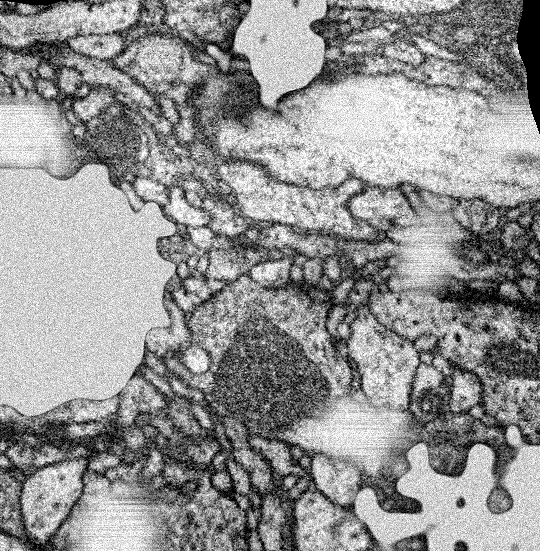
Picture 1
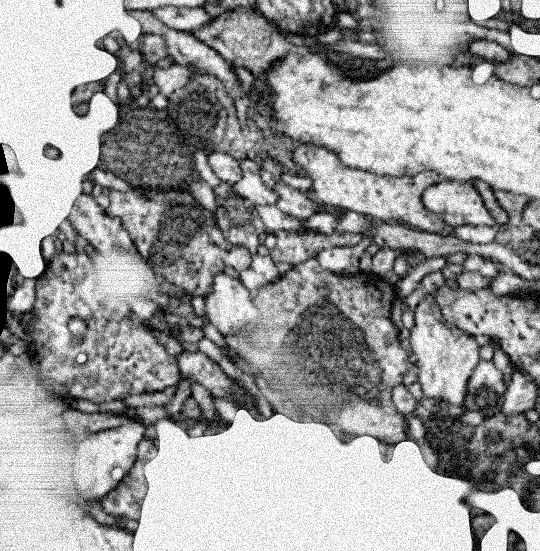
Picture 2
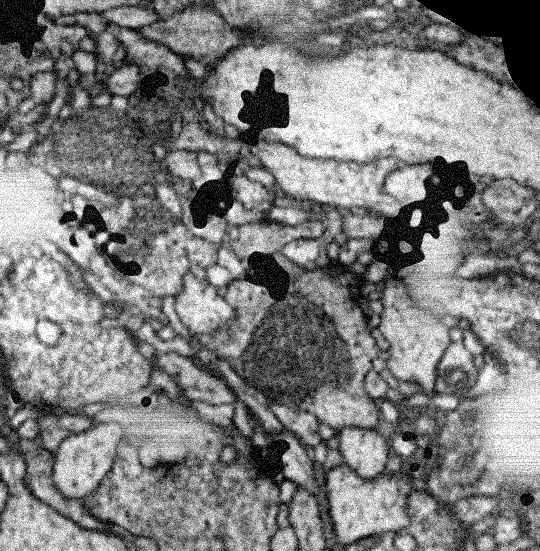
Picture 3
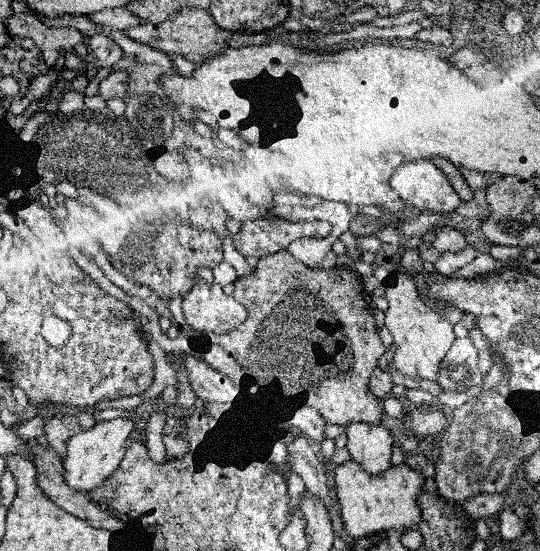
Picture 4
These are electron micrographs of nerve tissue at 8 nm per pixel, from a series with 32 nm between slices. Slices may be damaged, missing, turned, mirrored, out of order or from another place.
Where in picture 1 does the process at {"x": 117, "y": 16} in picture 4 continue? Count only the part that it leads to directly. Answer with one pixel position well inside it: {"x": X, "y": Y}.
{"x": 104, "y": 48}

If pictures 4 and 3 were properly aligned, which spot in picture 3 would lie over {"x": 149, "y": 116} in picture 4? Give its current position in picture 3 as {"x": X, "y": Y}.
{"x": 155, "y": 114}

